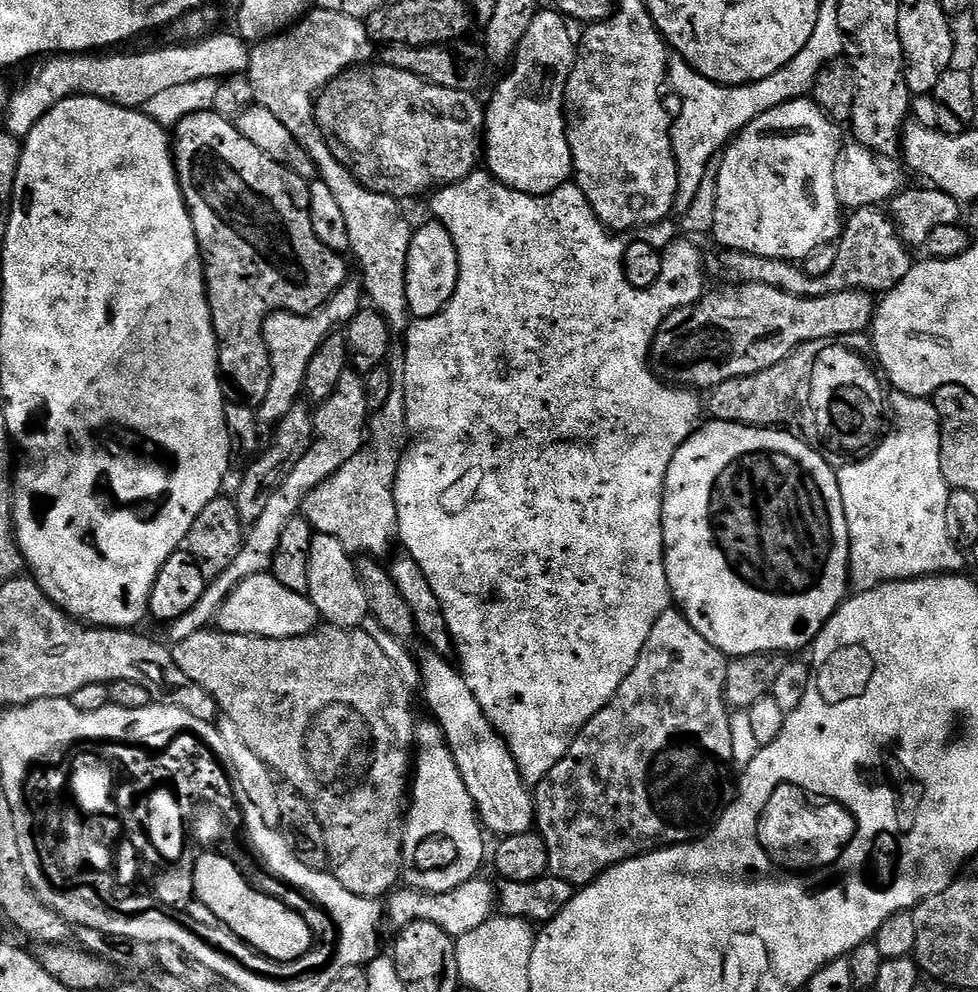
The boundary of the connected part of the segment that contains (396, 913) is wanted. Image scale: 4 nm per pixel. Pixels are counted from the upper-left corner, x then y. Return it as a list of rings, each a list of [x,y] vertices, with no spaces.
[[[477,878],[462,882],[453,892],[434,894],[420,892],[407,886],[393,891],[386,900],[386,920],[393,924],[396,930],[405,928],[410,922],[434,922],[434,926],[442,926],[446,934],[458,938],[462,934],[470,934],[470,930],[478,930],[482,922],[492,919],[498,908],[498,892],[488,880]]]

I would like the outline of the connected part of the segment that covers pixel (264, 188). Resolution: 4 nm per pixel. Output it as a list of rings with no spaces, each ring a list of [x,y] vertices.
[[[214,111],[192,113],[182,118],[174,127],[174,159],[176,162],[176,176],[180,180],[180,189],[184,195],[184,201],[188,207],[188,213],[192,216],[194,230],[200,247],[200,257],[204,260],[204,284],[208,287],[208,305],[213,312],[213,324],[216,330],[222,330],[222,336],[232,336],[230,342],[230,370],[232,374],[225,374],[222,383],[229,393],[241,396],[251,406],[259,406],[262,398],[270,391],[270,378],[272,377],[272,363],[268,347],[264,341],[264,319],[271,312],[291,312],[297,317],[316,312],[329,298],[337,292],[349,279],[348,264],[341,253],[330,250],[330,246],[322,246],[318,242],[318,234],[314,234],[314,222],[310,222],[310,198],[308,197],[309,181],[303,180],[298,174],[294,174],[289,168],[283,168],[274,158],[262,154],[250,138],[240,133],[239,127],[225,116],[220,116]]]

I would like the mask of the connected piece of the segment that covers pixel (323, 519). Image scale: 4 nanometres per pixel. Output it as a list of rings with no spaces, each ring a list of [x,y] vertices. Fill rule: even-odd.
[[[396,382],[390,390],[390,402],[386,402],[386,406],[371,413],[370,435],[364,447],[358,454],[354,454],[354,458],[350,458],[350,462],[346,462],[346,466],[342,466],[342,470],[326,478],[326,482],[322,482],[322,486],[318,486],[306,498],[302,514],[310,522],[313,533],[338,538],[338,542],[342,542],[342,546],[350,554],[367,554],[373,558],[384,558],[384,555],[387,557],[393,551],[392,543],[397,543],[398,540],[398,510],[394,502],[394,486],[400,461],[406,452],[407,436],[408,419],[404,385]]]

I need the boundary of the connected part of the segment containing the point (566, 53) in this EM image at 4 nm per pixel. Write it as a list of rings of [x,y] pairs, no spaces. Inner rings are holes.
[[[542,8],[530,22],[525,37],[519,42],[511,63],[512,70],[501,80],[492,98],[485,107],[485,147],[484,162],[487,171],[506,187],[531,196],[544,196],[552,193],[573,175],[572,151],[570,150],[566,97],[569,76],[576,64],[578,46],[570,32],[569,21],[554,8]]]

